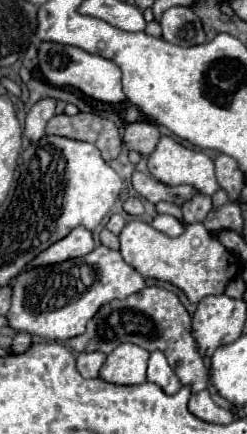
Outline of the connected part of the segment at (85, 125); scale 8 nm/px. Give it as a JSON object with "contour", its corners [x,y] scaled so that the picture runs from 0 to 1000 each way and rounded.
{"contour":[[[312,260],[296,270],[223,265],[190,283],[190,311],[377,329],[425,371],[474,366],[490,348],[490,316],[466,283],[377,260]]]}

